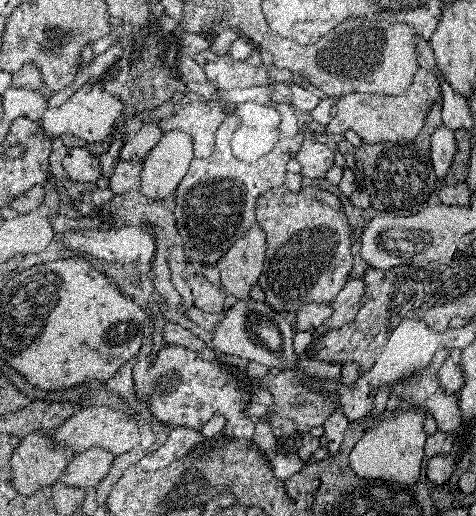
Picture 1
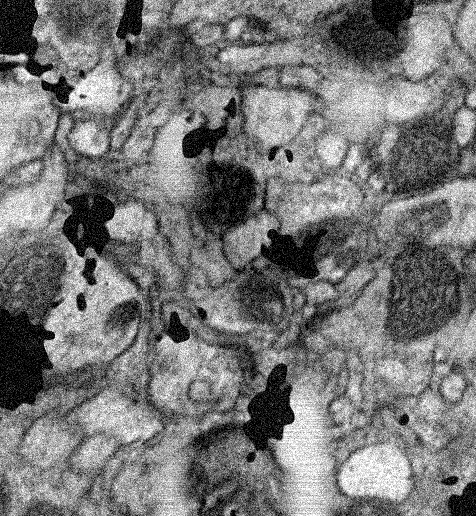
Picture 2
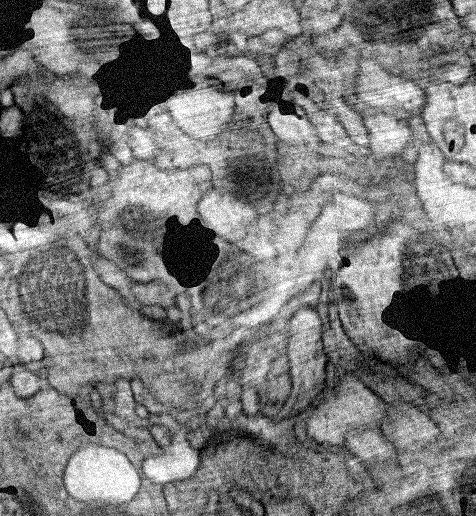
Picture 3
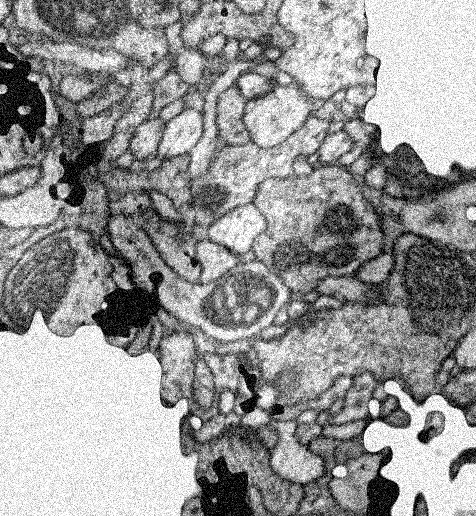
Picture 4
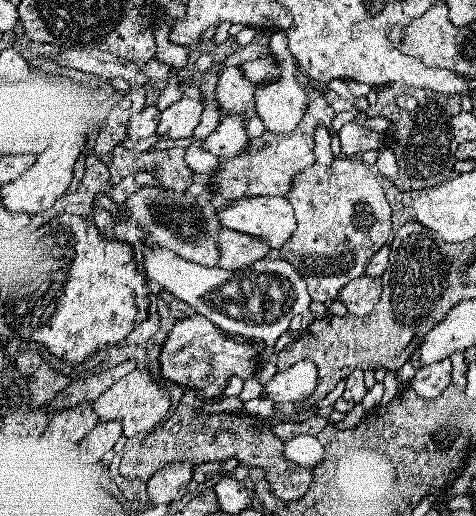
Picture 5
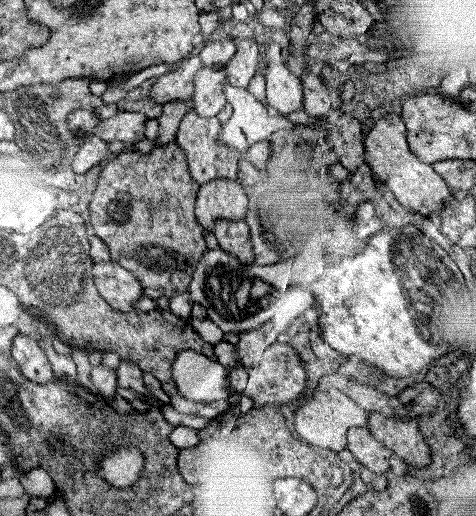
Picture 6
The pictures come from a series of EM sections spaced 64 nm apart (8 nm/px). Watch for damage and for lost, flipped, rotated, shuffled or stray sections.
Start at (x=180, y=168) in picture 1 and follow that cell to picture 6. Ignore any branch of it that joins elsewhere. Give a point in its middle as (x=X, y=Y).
(x=283, y=89)

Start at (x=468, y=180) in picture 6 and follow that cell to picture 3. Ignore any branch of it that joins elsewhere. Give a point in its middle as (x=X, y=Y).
(x=465, y=175)

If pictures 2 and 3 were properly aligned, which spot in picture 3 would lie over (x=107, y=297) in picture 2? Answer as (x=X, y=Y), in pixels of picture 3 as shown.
(x=364, y=285)

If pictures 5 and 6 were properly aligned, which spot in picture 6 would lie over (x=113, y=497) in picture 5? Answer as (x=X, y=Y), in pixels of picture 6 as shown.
(x=355, y=512)

